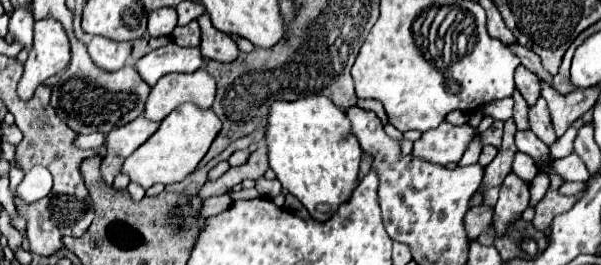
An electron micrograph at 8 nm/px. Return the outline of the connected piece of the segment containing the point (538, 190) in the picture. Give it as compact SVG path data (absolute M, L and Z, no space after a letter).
M538 173L530 185L529 205L535 208L543 198L550 185L550 179L546 173Z

